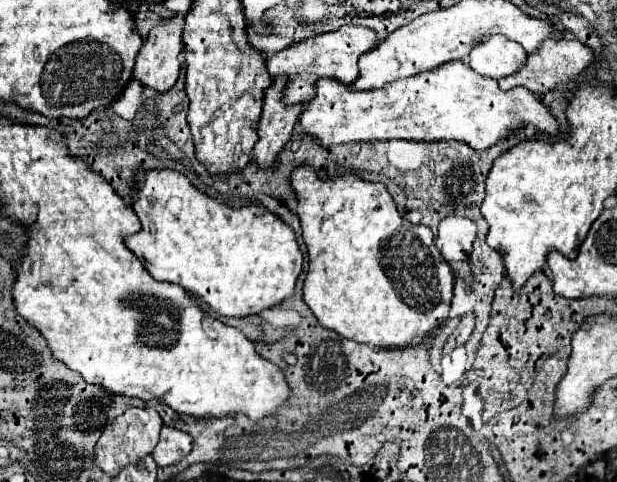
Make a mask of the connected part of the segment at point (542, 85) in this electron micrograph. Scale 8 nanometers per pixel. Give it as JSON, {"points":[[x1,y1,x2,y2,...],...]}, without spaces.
{"points":[[565,38,561,42,547,42,545,46,541,46,541,50,537,54,529,56,529,62,525,64,525,70,519,70,517,74,511,74,509,78,501,78,499,86,503,90,515,88,515,86,525,86,527,90,543,96,545,92,563,86,563,84,571,84,575,82,587,68,591,68,595,64,595,54,589,46,581,44,575,38]]}

